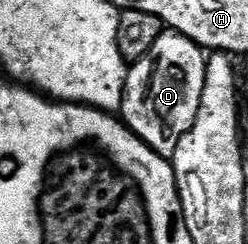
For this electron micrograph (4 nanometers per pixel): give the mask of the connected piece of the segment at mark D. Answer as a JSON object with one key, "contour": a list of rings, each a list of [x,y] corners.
{"contour":[[[167,29],[155,40],[144,57],[133,63],[127,71],[125,96],[122,99],[120,113],[123,123],[161,157],[173,159],[180,138],[192,128],[192,124],[196,120],[200,100],[203,98],[206,61],[207,57],[203,49],[199,48],[193,40],[175,32],[174,29]]]}

